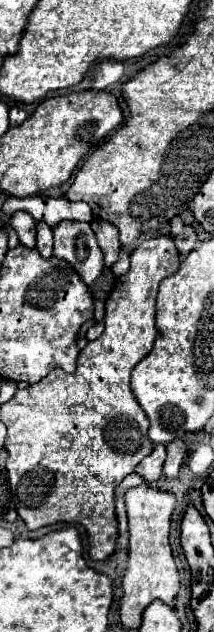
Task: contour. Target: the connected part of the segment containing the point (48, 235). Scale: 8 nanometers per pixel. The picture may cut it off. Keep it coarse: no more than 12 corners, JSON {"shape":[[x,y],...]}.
{"shape":[[38,222],[36,248],[42,258],[52,256],[52,228]]}

